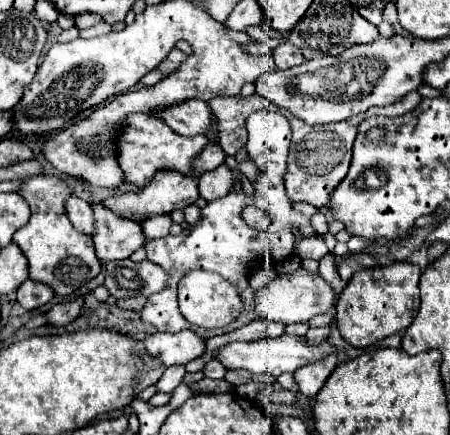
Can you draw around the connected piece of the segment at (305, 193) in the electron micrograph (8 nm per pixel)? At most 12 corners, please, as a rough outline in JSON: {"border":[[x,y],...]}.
{"border":[[409,92],[385,108],[309,126],[279,110],[293,140],[285,174],[291,202],[327,206],[349,170],[361,120],[401,116]]}

